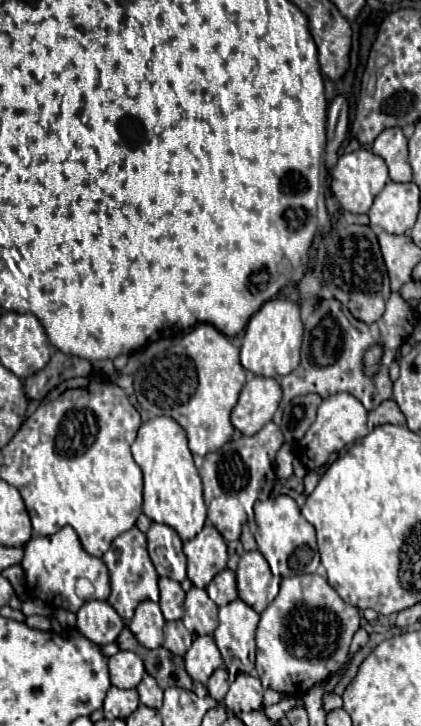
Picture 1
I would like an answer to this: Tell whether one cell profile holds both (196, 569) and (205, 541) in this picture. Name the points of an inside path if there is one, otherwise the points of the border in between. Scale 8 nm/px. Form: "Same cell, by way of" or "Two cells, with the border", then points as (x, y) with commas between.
Same cell, by way of (205, 557)

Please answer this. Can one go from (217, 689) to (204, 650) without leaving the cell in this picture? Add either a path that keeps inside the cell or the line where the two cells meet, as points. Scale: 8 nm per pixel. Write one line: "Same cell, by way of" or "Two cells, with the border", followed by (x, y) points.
Two cells, with the border (205, 684), (207, 684), (209, 677), (211, 677), (211, 675), (217, 669), (220, 669), (222, 666), (224, 666)

